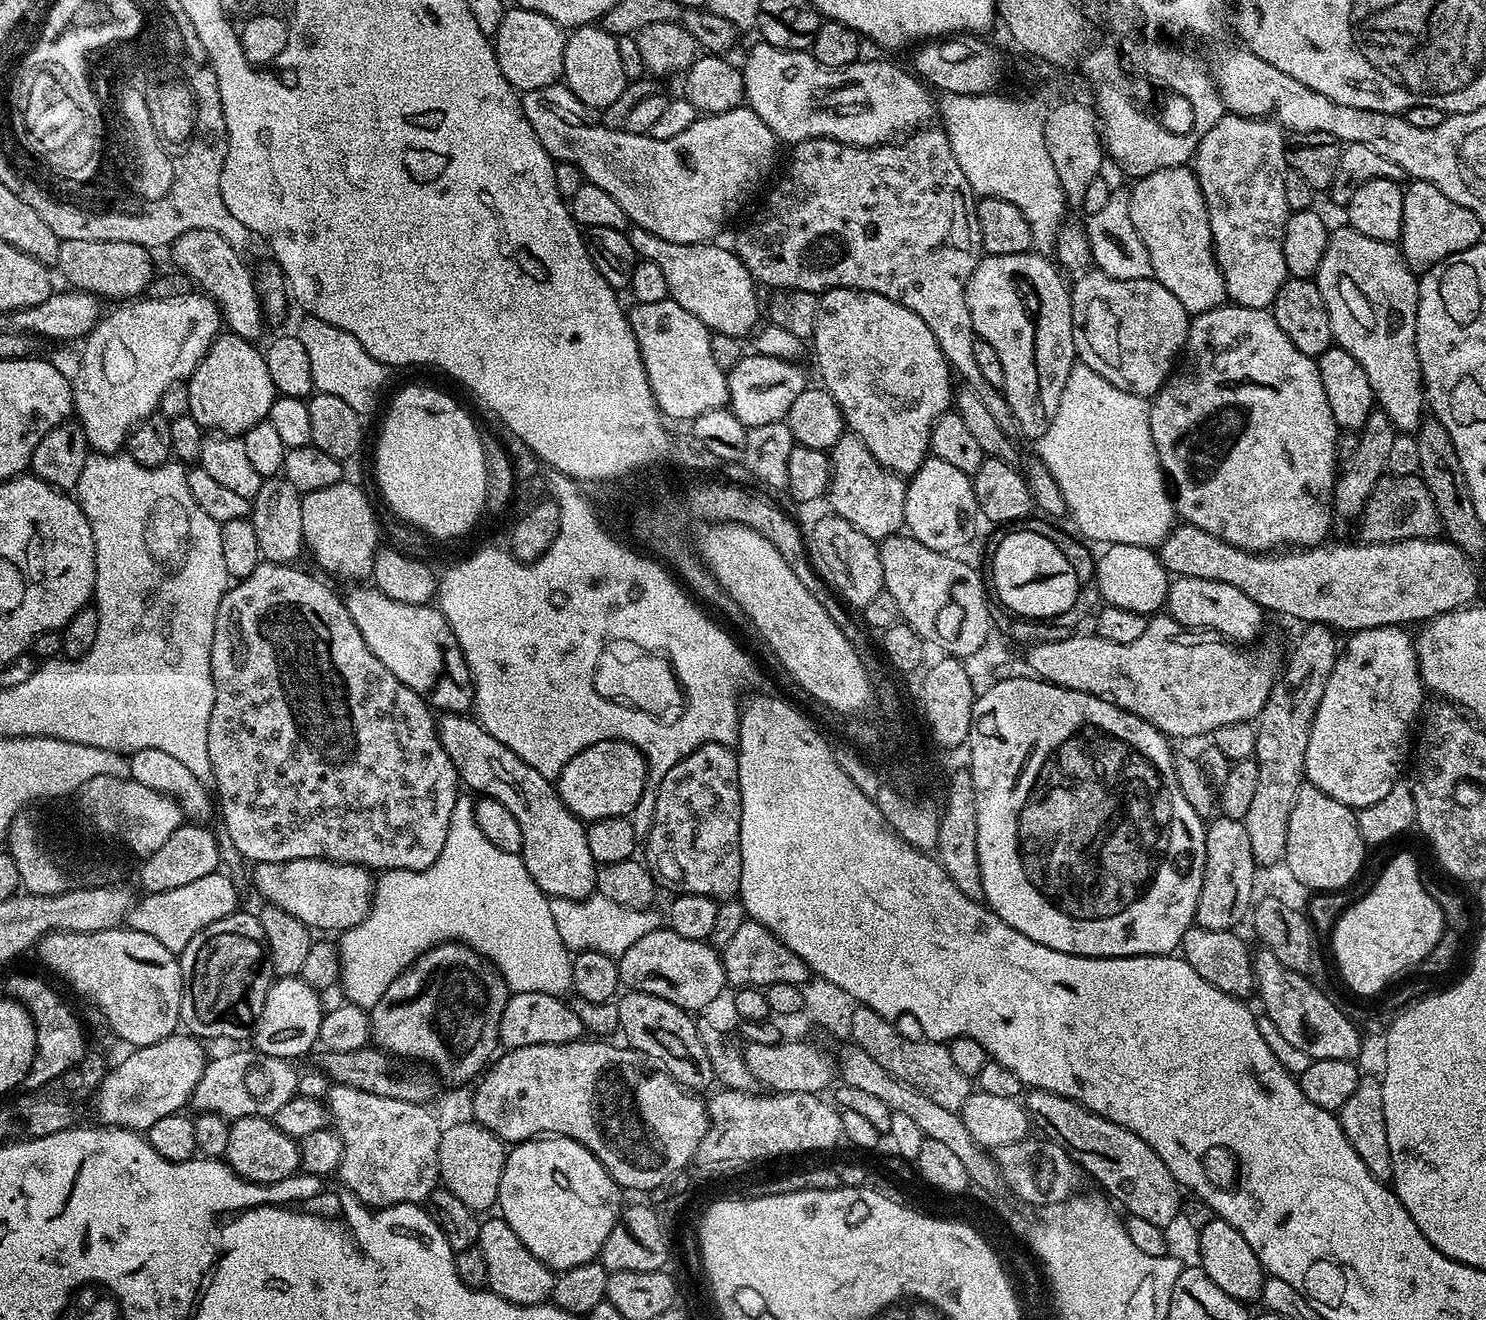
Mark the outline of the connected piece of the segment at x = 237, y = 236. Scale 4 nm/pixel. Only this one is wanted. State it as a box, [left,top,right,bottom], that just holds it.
[168,72,253,253]

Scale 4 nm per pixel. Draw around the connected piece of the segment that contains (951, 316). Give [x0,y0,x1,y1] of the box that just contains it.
[734,126,997,401]

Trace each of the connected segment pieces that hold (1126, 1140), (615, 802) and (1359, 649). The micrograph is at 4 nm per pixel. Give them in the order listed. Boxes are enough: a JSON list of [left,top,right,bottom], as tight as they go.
[[1022,1088,1182,1230],[554,740,648,822],[1304,625,1424,810]]

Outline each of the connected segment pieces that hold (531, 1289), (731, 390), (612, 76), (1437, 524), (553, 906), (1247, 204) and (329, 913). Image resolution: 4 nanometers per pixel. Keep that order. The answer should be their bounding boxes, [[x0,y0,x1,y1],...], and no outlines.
[[478,1218,557,1304],[727,354,806,429],[563,24,630,110],[1359,475,1442,544],[550,894,661,958],[1194,114,1290,308],[252,860,374,934]]

